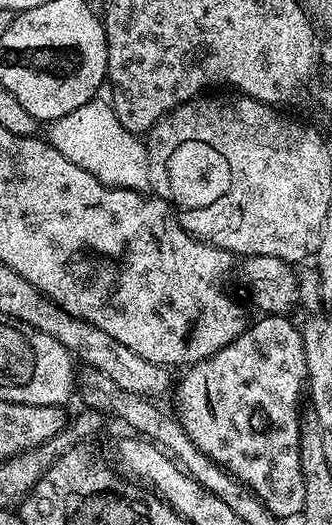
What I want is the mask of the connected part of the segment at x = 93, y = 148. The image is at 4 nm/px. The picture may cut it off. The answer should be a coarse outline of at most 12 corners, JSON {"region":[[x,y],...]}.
{"region":[[98,97],[48,142],[108,187],[149,191],[149,149]]}

